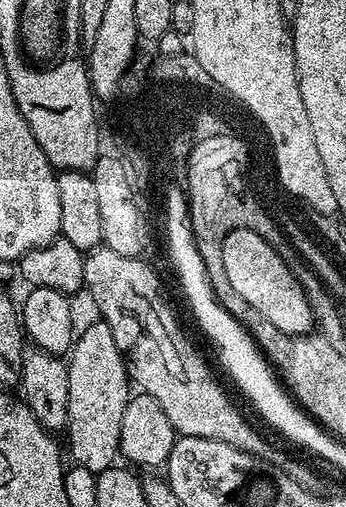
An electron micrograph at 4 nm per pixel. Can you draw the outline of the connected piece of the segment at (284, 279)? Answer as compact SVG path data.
M234 230L224 239L222 246L222 266L226 266L226 283L234 286L238 294L254 310L259 310L262 318L267 318L278 330L286 330L291 336L303 336L314 328L312 307L296 275L288 269L288 264L254 230Z

